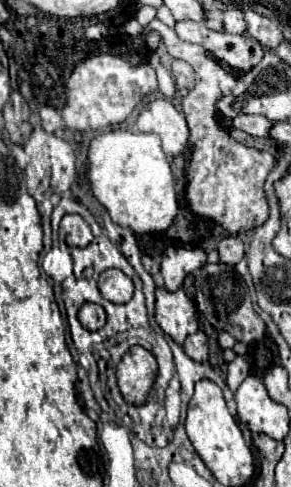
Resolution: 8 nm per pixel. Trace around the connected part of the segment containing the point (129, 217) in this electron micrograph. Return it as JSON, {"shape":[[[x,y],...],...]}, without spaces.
{"shape":[[[109,131],[97,135],[89,147],[89,183],[99,203],[109,211],[113,223],[131,229],[135,235],[163,233],[175,221],[175,183],[155,133]]]}

